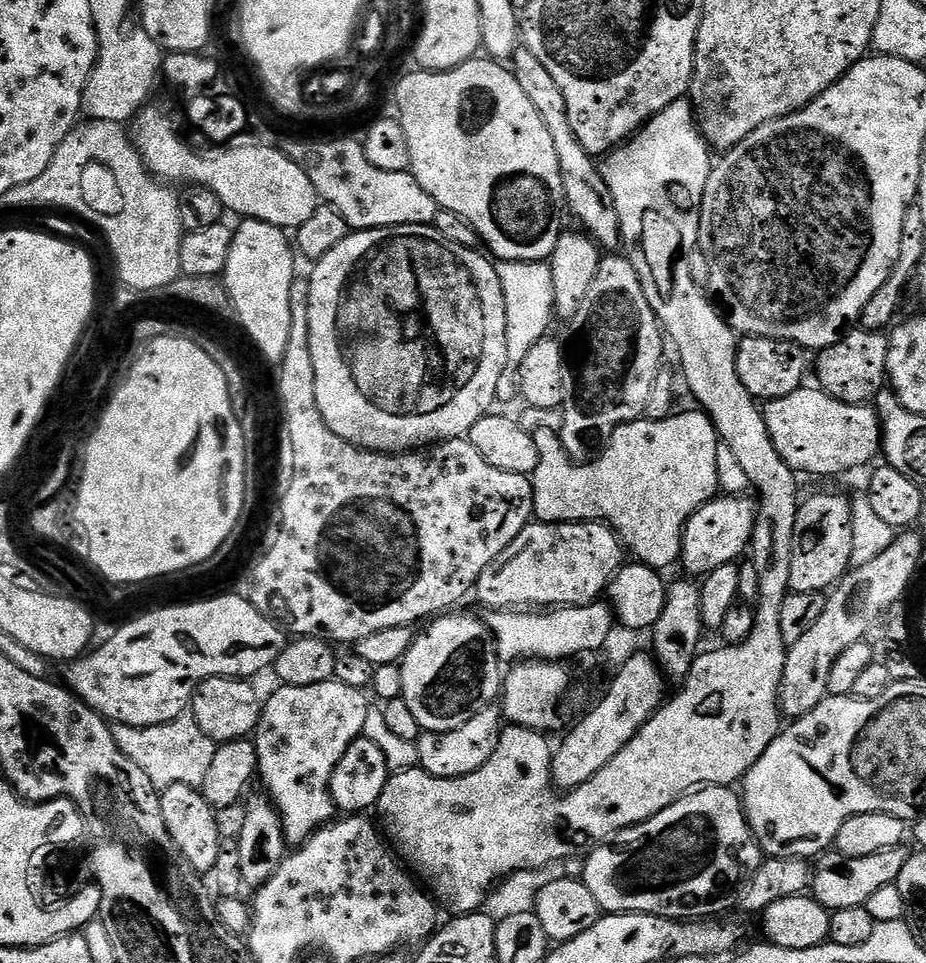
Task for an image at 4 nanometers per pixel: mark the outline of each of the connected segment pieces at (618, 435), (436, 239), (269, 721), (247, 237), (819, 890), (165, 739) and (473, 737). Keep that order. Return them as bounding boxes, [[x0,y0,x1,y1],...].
[[530,410,722,570],[310,224,509,454],[254,678,370,846],[222,218,298,366],[811,844,910,913],[112,714,218,790],[415,707,506,780]]

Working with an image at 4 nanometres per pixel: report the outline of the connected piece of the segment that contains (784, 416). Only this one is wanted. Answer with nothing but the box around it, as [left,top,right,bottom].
[762,386,882,476]

